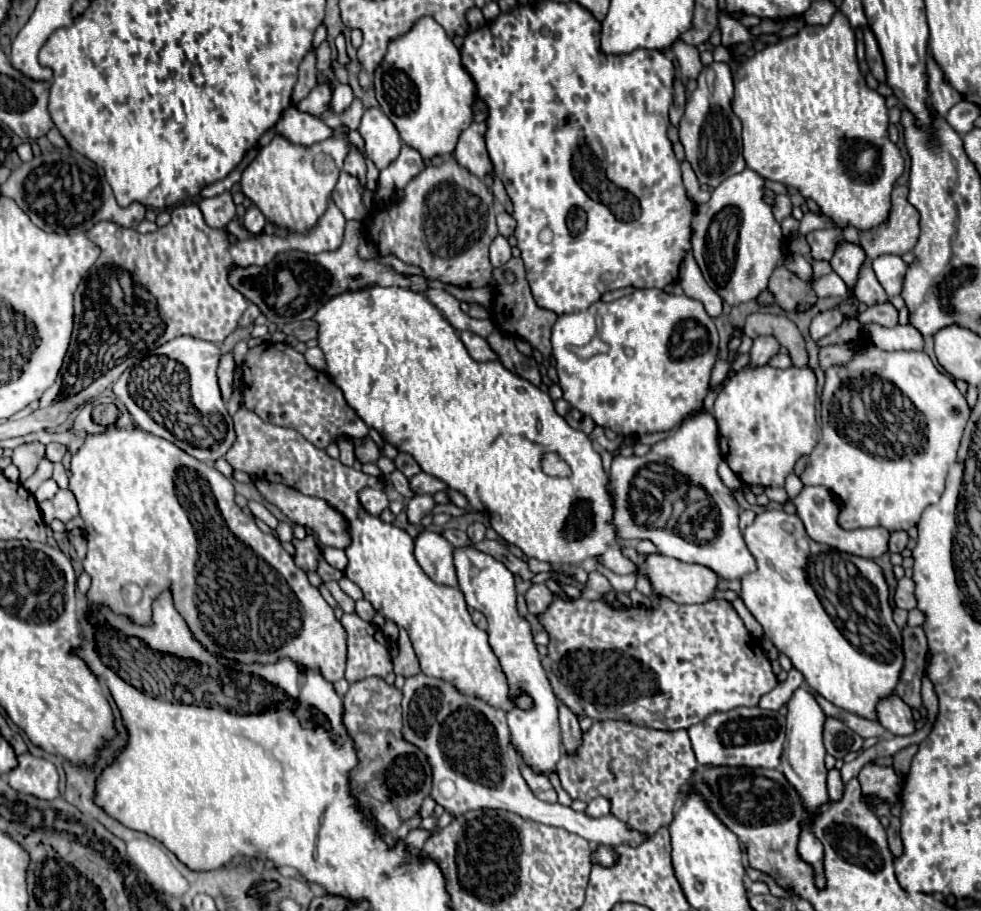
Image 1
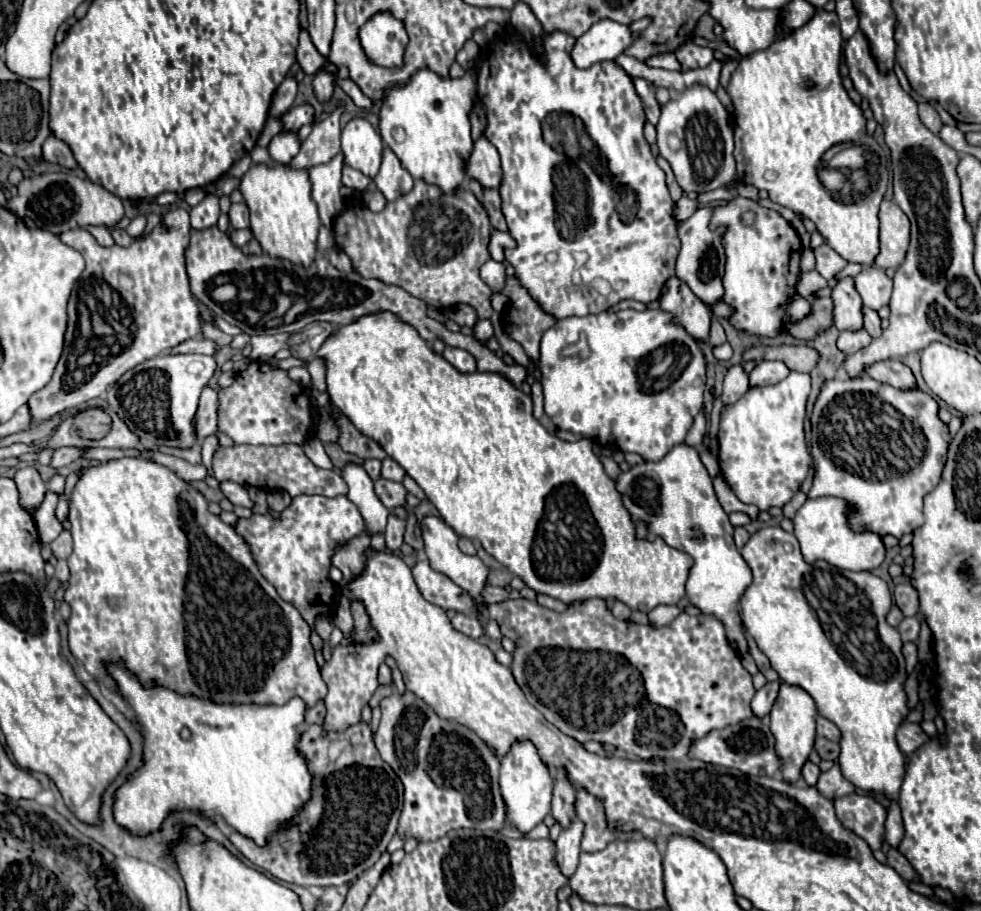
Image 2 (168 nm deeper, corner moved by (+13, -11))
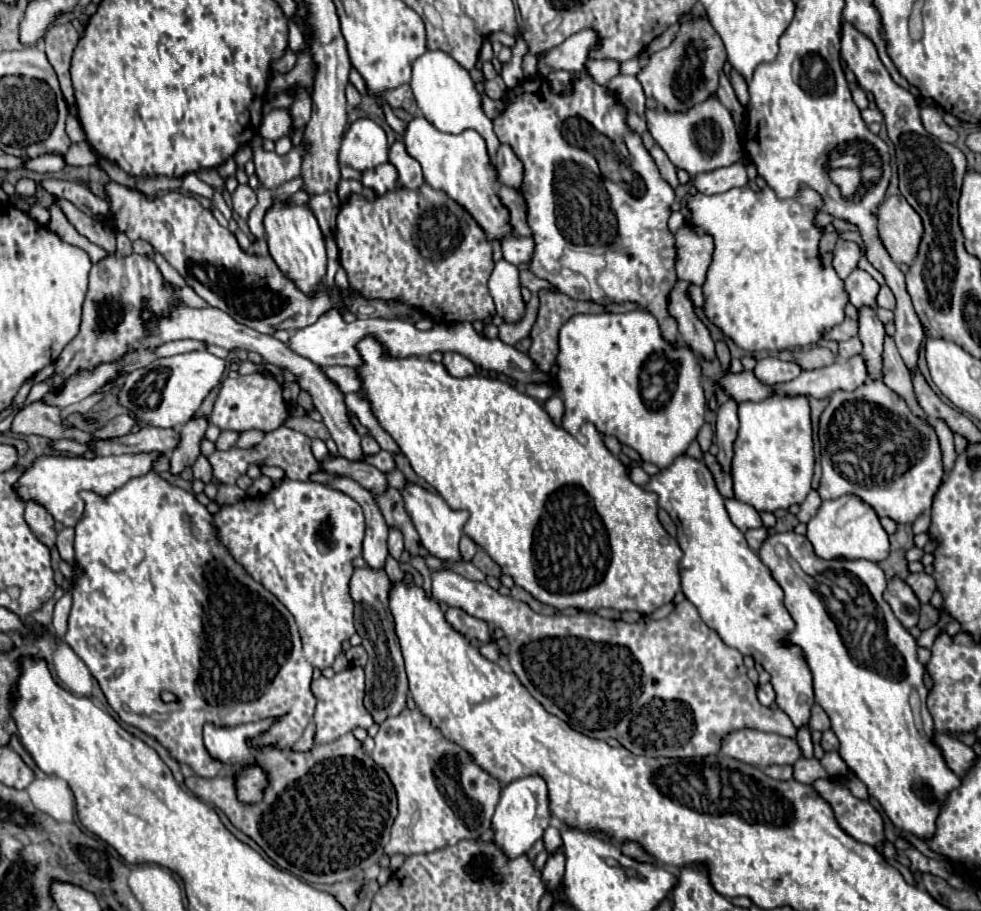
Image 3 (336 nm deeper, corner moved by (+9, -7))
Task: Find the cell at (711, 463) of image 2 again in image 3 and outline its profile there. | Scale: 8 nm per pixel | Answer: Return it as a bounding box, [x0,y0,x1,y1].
[698,422,714,452]

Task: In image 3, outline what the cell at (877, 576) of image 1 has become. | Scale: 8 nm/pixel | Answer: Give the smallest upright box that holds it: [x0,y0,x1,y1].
[758,532,962,840]

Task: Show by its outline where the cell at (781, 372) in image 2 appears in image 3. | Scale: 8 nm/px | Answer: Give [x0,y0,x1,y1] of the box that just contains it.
[754,358,802,384]

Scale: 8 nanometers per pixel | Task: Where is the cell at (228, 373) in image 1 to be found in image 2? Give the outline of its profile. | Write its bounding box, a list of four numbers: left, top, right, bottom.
[196,386,218,440]

